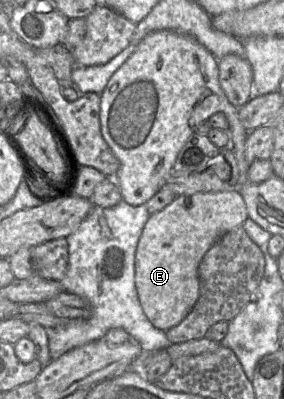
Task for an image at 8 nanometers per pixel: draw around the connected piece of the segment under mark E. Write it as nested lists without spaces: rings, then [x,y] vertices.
[[[237,189],[180,195],[164,209],[150,215],[136,249],[135,285],[142,309],[154,327],[167,331],[191,312],[199,297],[198,268],[202,258],[222,235],[243,225],[247,218],[245,201]]]

